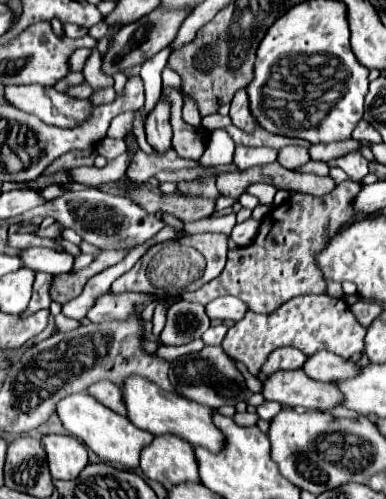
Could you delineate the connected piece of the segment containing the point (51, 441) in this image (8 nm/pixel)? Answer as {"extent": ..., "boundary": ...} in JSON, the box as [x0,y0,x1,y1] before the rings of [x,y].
{"extent":[43,434,89,480],"boundary":[[[49,434],[43,436],[43,446],[49,460],[49,470],[57,480],[75,480],[89,464],[87,448],[73,436]]]}

